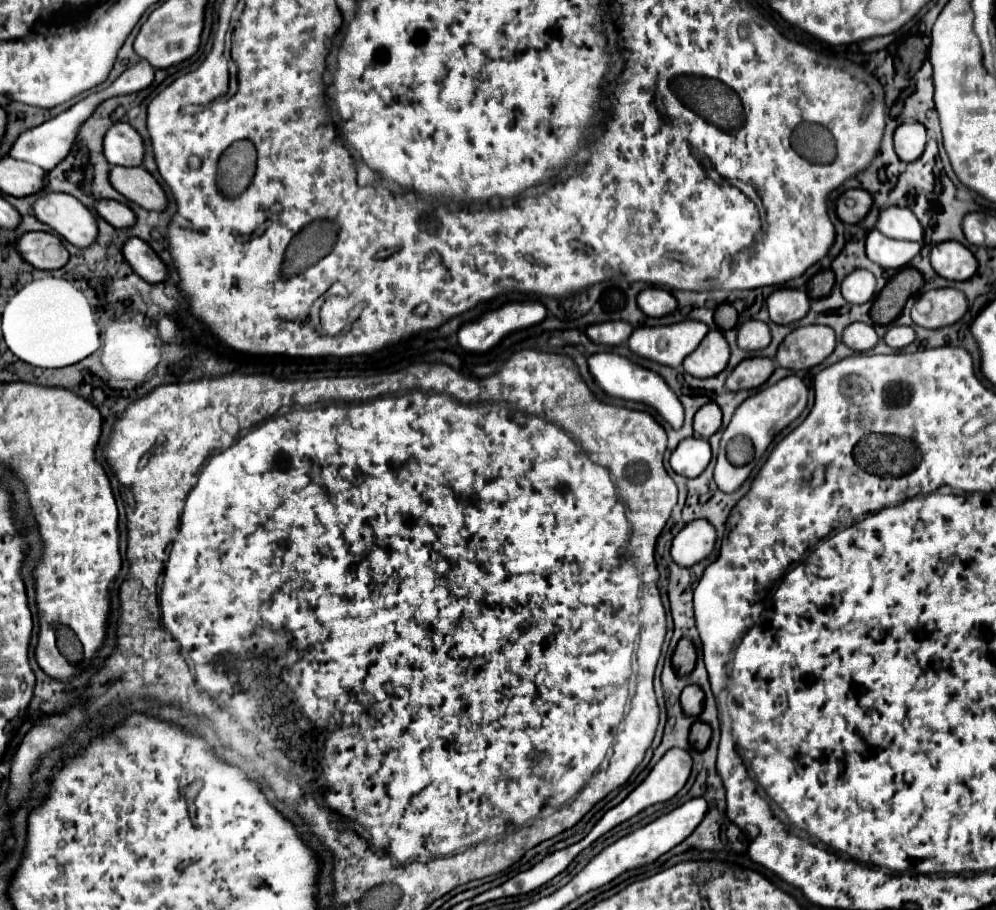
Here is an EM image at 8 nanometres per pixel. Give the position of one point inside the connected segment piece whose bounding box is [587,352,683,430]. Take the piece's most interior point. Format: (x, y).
(616, 376)

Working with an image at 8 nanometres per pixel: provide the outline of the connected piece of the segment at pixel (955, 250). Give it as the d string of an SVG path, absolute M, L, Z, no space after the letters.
M941 242L931 250L933 270L947 280L969 280L977 272L975 256L957 242Z

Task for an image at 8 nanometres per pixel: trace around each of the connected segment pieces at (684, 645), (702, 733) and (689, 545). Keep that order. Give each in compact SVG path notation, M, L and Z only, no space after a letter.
M679 640L673 654L673 668L679 676L687 676L695 668L695 646L689 640Z
M695 720L693 726L691 726L691 732L689 732L689 746L697 752L703 752L709 744L709 738L711 738L709 724L705 724L701 720Z
M693 520L675 536L671 546L671 558L677 566L691 568L713 552L715 538L715 528L707 520Z

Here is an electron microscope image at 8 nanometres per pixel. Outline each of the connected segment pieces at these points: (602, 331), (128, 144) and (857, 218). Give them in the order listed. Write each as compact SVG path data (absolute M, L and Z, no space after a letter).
M603 322L587 328L587 336L601 346L619 346L629 340L633 326L627 322Z
M117 122L105 132L103 154L111 166L141 166L143 140L133 126Z
M847 190L837 200L837 216L845 224L861 222L873 206L873 196L867 190Z

